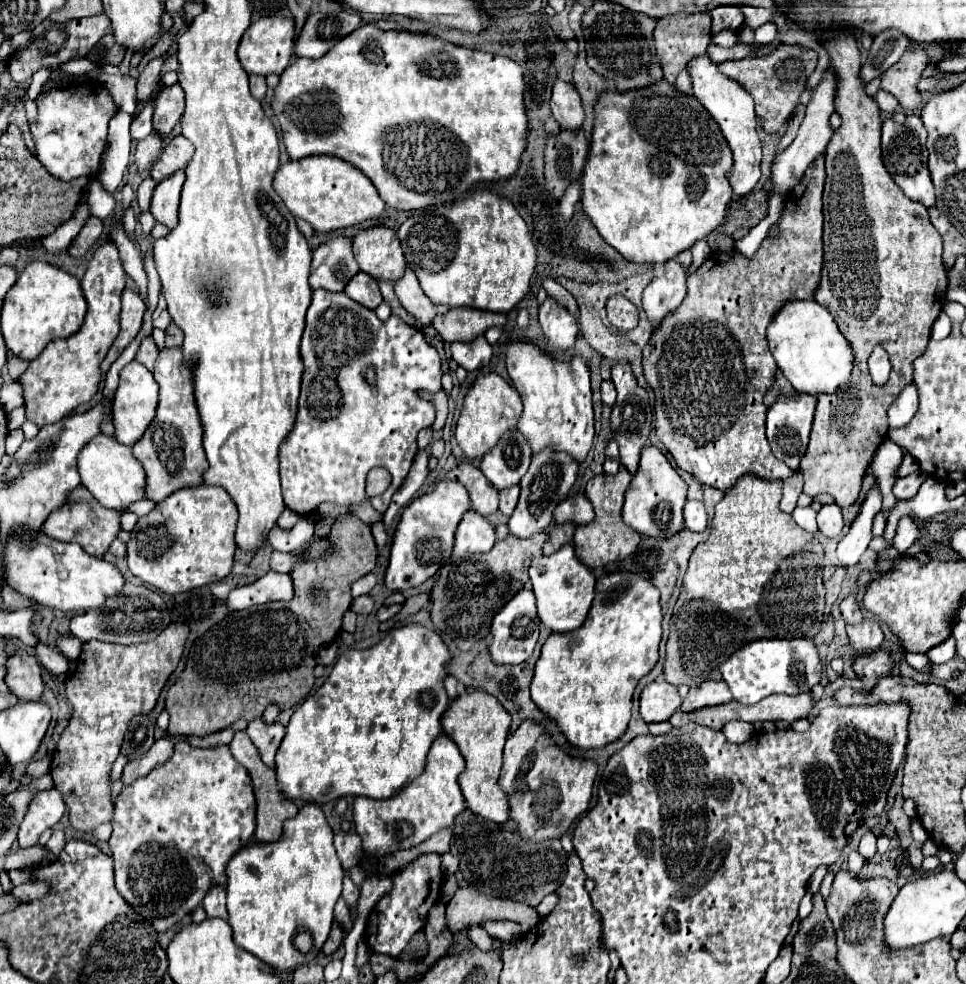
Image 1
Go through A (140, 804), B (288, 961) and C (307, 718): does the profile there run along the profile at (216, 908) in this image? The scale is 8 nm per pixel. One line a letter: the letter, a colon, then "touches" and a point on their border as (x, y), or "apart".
A: touches (209, 890)
B: touches (225, 902)
C: apart

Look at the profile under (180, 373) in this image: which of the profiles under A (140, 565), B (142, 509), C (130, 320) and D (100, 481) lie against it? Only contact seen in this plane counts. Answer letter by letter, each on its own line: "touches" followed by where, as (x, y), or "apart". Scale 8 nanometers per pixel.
A: touches (177, 490)
B: touches (150, 500)
C: apart
D: touches (142, 468)

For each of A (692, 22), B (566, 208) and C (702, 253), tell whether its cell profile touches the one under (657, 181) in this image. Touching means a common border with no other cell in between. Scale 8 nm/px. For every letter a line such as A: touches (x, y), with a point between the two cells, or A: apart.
A: touches (668, 81)
B: touches (580, 190)
C: touches (696, 240)

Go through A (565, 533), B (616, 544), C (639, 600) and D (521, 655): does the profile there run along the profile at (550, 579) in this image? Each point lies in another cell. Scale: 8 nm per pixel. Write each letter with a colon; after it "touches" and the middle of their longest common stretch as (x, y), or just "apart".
A: touches (556, 550)
B: touches (579, 559)
C: touches (586, 615)
D: touches (536, 608)

